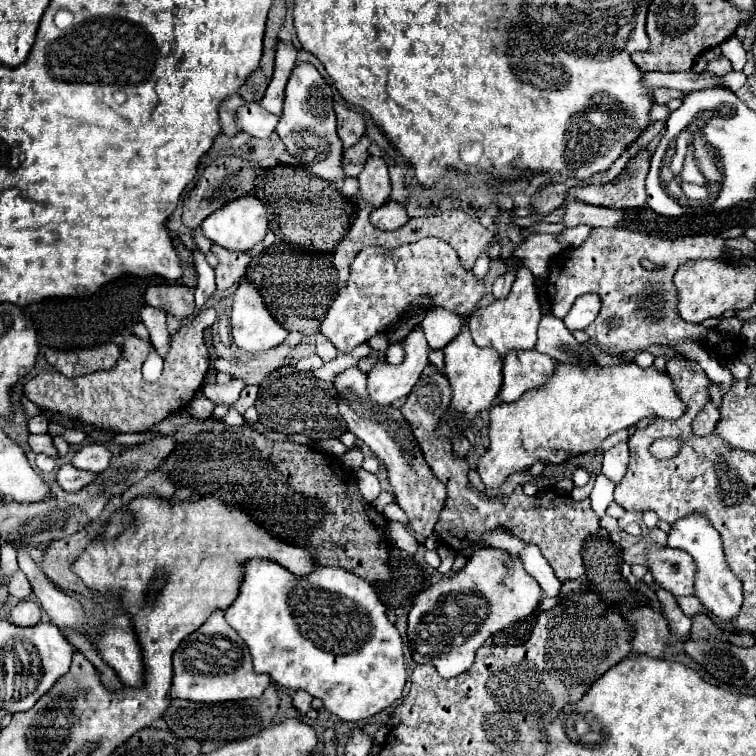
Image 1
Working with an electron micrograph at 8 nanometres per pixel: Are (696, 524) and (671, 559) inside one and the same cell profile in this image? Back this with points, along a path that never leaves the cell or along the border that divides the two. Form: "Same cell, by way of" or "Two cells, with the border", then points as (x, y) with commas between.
Two cells, with the border (667, 545), (673, 549), (683, 550), (692, 557), (692, 560), (696, 565), (696, 573), (694, 576), (695, 595)

